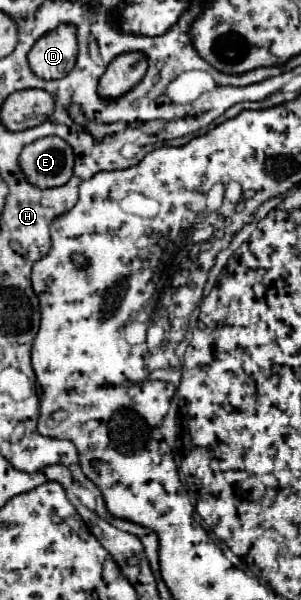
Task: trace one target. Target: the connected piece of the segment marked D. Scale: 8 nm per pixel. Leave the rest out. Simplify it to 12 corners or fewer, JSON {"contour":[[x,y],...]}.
{"contour":[[60,24],[30,50],[40,78],[64,78],[76,64],[74,24]]}

